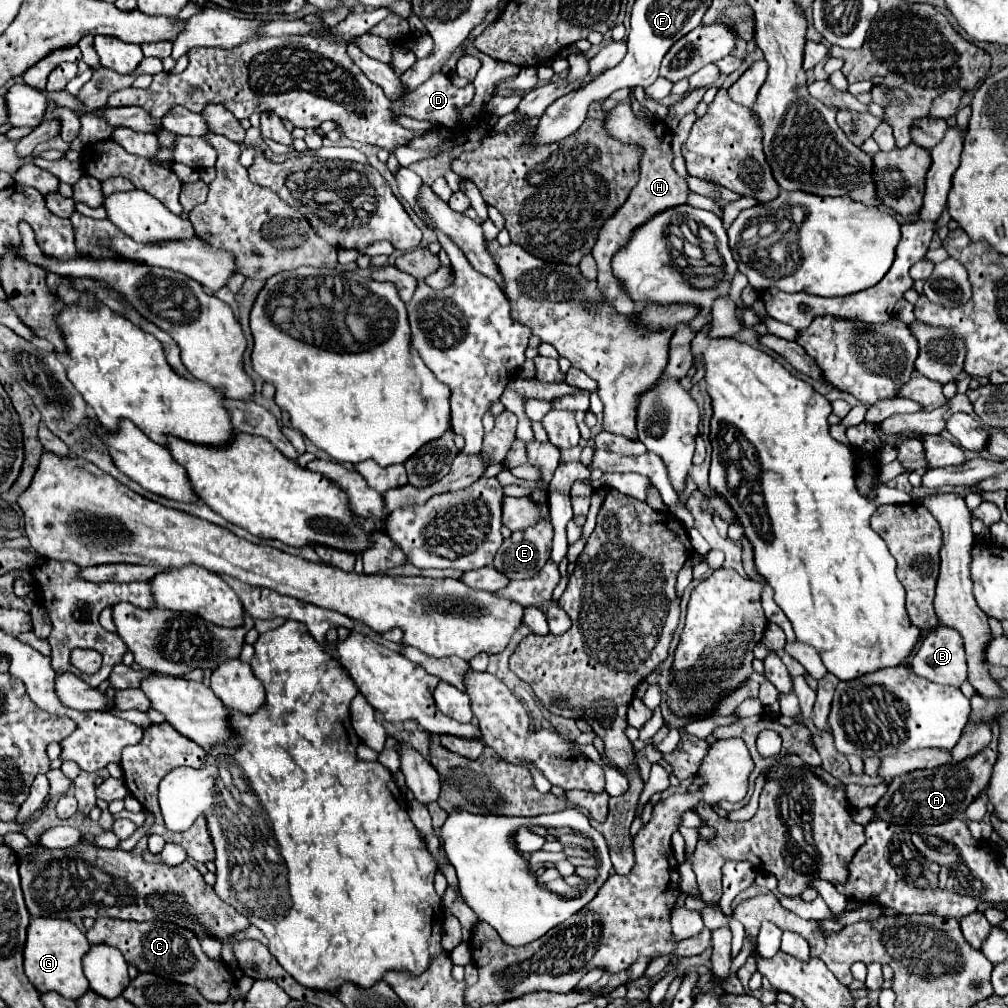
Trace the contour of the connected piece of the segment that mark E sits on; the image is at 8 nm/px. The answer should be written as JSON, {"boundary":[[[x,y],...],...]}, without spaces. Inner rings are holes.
{"boundary":[[[549,519],[525,531],[515,531],[499,547],[493,565],[509,579],[529,579],[539,573],[551,557],[551,539],[553,529]]]}

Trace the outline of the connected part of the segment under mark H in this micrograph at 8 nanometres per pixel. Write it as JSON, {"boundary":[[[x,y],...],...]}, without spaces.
{"boundary":[[[619,103],[617,107],[613,107],[605,121],[607,121],[607,131],[615,139],[619,139],[623,143],[639,143],[645,149],[643,161],[641,161],[639,183],[629,193],[629,199],[623,203],[623,207],[611,219],[607,219],[607,223],[599,231],[599,239],[593,247],[593,257],[599,267],[599,277],[597,277],[599,289],[603,291],[605,299],[617,309],[617,313],[629,315],[635,311],[635,303],[633,303],[633,299],[627,299],[627,295],[623,295],[623,287],[619,287],[619,279],[615,279],[615,275],[611,271],[611,259],[613,259],[615,251],[619,251],[619,247],[623,247],[623,243],[627,243],[627,239],[631,239],[633,231],[639,229],[643,223],[647,223],[647,219],[655,217],[659,211],[667,211],[671,207],[685,205],[687,195],[689,195],[689,187],[687,187],[687,181],[683,177],[679,177],[673,169],[673,157],[675,157],[673,149],[671,149],[673,135],[663,121],[649,123],[649,121],[635,117],[629,103]]]}

